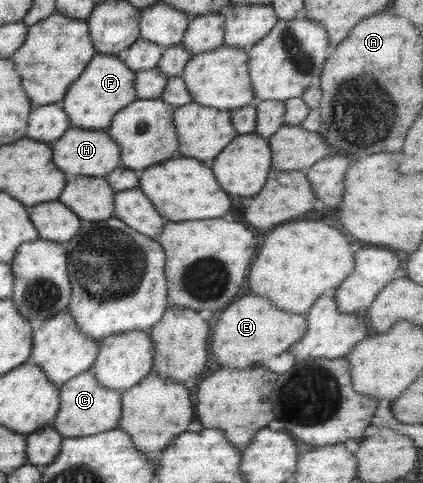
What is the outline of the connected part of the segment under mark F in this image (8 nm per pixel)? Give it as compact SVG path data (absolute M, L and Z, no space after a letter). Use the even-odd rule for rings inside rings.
M96 53L84 72L71 84L63 99L63 109L73 128L104 131L113 116L126 105L138 99L135 89L136 71L129 69L122 56Z

